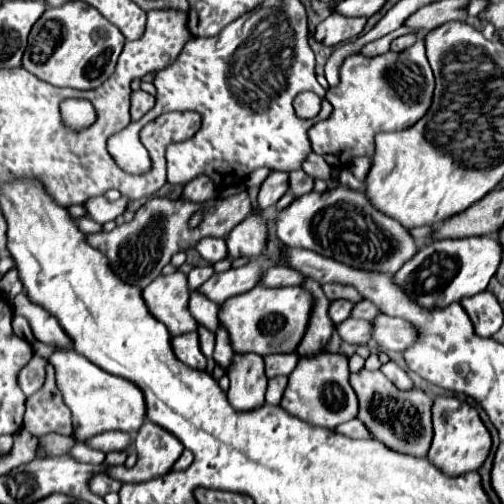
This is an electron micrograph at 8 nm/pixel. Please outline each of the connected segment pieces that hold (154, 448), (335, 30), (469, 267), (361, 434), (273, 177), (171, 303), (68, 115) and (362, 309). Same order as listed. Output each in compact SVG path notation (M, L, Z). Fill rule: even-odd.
M146 421L140 427L134 439L134 447L138 453L134 467L128 469L126 465L108 465L104 473L122 483L148 481L152 477L168 473L184 451L184 445L176 437L172 437L170 431L156 427L152 421Z
M332 13L328 19L324 19L318 27L316 27L316 33L314 33L314 39L320 41L322 45L328 45L328 47L334 47L334 45L340 45L348 39L354 39L356 35L360 35L360 31L364 29L364 23L366 19L364 17L342 17L338 13Z
M494 235L486 237L466 237L466 239L442 239L442 241L430 241L426 247L422 247L412 259L408 259L396 273L394 273L394 285L402 287L404 293L422 309L444 309L450 303L458 303L464 297L472 297L486 289L490 277L496 273L500 263L502 247Z
M350 419L350 421L342 423L342 425L338 425L334 429L334 433L340 433L340 435L352 437L352 439L368 439L370 437L368 429L364 429L364 425L358 419Z
M270 171L270 175L266 177L266 181L260 185L258 207L266 209L266 207L274 205L286 191L288 191L288 173Z
M182 271L158 275L144 291L142 297L150 313L166 325L170 335L198 331L198 323L188 309L190 289Z
M64 99L60 103L60 113L62 123L74 131L88 129L96 121L96 109L86 99Z
M358 301L358 303L354 303L350 317L354 317L354 319L368 319L370 321L376 315L378 315L378 309L370 301Z

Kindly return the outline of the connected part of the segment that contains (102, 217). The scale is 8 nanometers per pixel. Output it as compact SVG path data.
M100 195L100 197L90 197L84 203L84 209L90 219L94 219L96 223L102 225L102 223L114 221L118 215L122 215L126 205L128 205L126 197L120 197L118 201L108 201L104 195Z

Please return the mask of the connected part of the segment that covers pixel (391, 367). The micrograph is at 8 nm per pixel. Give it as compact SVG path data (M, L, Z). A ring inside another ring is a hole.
M388 361L386 365L382 365L380 371L382 371L398 389L412 389L412 387L414 387L412 379L410 379L394 361Z

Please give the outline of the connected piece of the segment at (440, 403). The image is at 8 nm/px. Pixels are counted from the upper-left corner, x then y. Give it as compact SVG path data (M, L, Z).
M436 397L432 407L432 423L434 439L428 451L428 461L436 465L444 475L464 475L478 471L484 465L492 447L492 437L474 407L456 397Z

